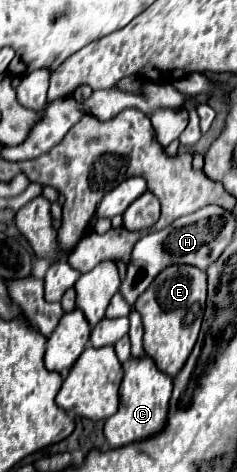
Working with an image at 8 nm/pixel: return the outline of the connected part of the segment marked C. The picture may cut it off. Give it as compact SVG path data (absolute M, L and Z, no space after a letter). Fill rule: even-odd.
M130 312L128 318L130 318L130 332L128 332L130 340L128 340L128 336L124 336L114 346L120 362L124 362L124 380L120 386L120 408L104 424L104 436L110 444L110 448L122 448L126 444L140 442L140 440L146 440L146 438L162 432L162 426L166 426L166 420L168 420L168 400L172 394L172 378L166 376L164 372L160 372L156 368L156 364L148 356L144 356L144 348L142 348L144 328L140 322L140 314ZM130 342L132 342L132 356L134 356L132 360L128 360L130 358Z

